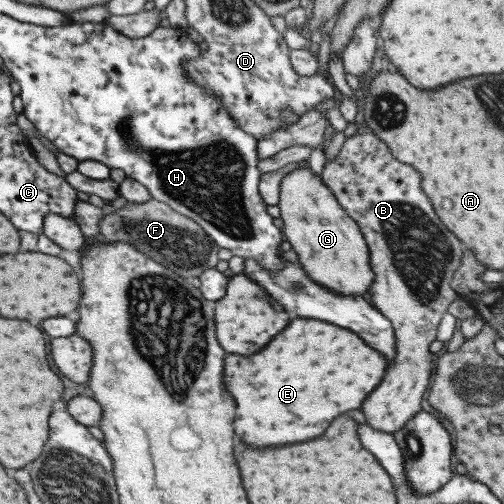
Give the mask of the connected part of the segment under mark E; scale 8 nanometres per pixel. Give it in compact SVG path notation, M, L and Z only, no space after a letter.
M298 318L288 330L284 330L284 334L280 334L280 338L276 338L276 342L272 342L272 346L260 354L252 358L238 354L228 356L228 386L240 402L236 430L240 430L244 442L258 448L296 444L316 438L324 434L336 416L360 408L362 400L366 400L366 396L380 384L384 370L384 354L370 348L358 334L328 322Z

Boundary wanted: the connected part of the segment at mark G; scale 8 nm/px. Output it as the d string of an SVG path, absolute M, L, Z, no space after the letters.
M300 167L288 173L281 183L280 203L285 222L284 233L287 240L296 250L307 275L318 284L340 292L343 295L366 296L372 284L374 273L369 263L369 248L359 226L340 206L333 190L316 175L310 167Z

